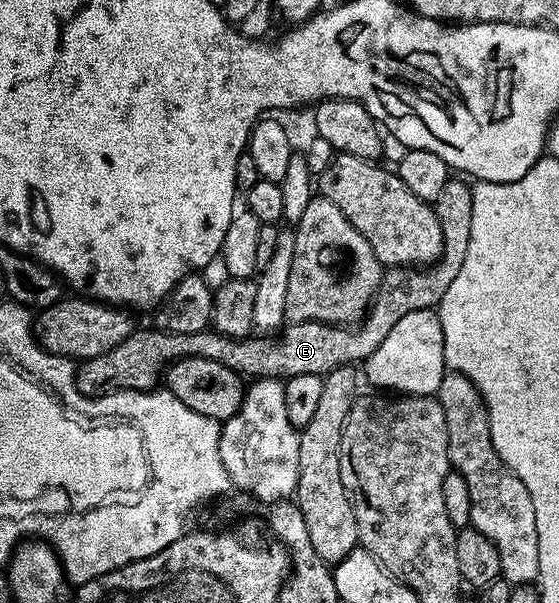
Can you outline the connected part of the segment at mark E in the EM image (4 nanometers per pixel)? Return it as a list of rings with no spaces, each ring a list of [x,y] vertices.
[[[449,179],[433,203],[437,223],[441,223],[441,255],[426,267],[393,265],[384,268],[379,289],[358,323],[348,327],[331,325],[327,321],[296,321],[288,324],[278,336],[252,335],[240,338],[226,337],[214,331],[177,335],[154,327],[139,327],[129,339],[125,339],[125,343],[113,347],[113,351],[105,351],[105,355],[97,355],[78,366],[77,384],[80,393],[94,399],[122,389],[147,391],[143,389],[153,388],[158,381],[160,384],[172,361],[180,361],[183,357],[200,357],[206,361],[225,363],[225,367],[234,373],[251,379],[302,379],[305,375],[324,378],[335,369],[354,366],[354,361],[366,362],[367,357],[373,355],[377,347],[381,347],[389,331],[393,331],[394,325],[403,316],[410,315],[412,311],[434,310],[441,303],[445,291],[449,291],[449,283],[457,279],[465,264],[465,254],[469,252],[469,234],[473,228],[471,185],[463,181]]]

